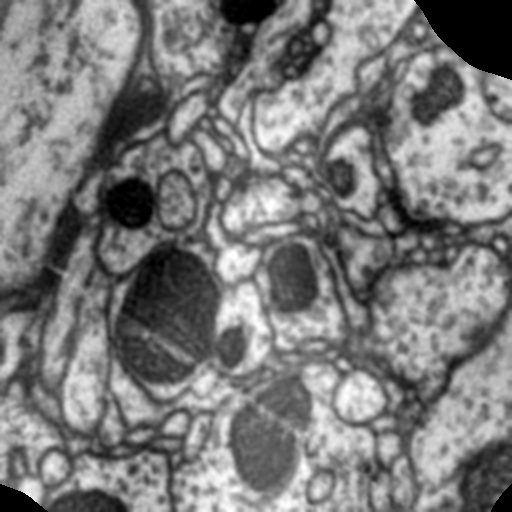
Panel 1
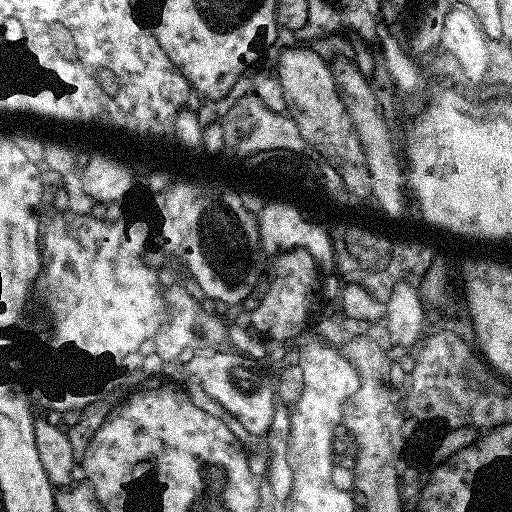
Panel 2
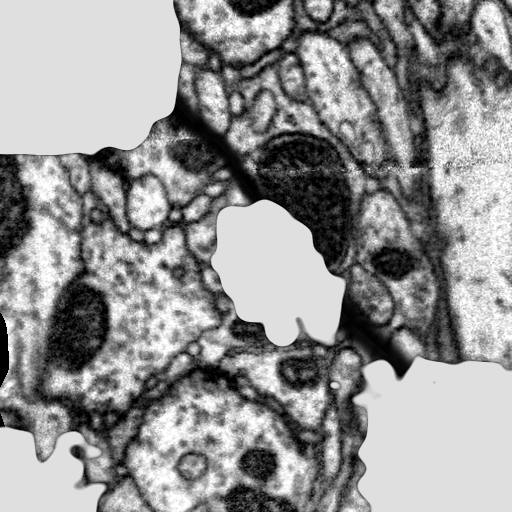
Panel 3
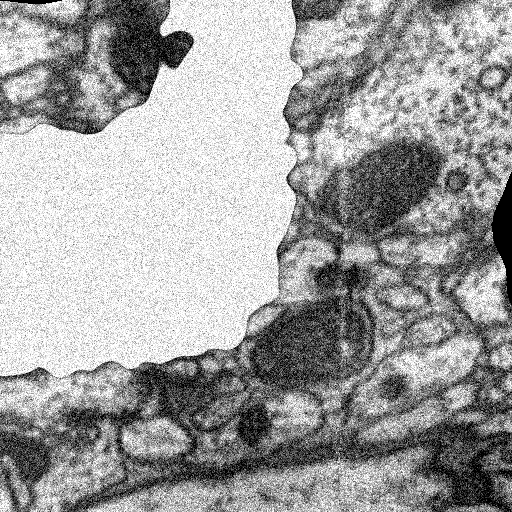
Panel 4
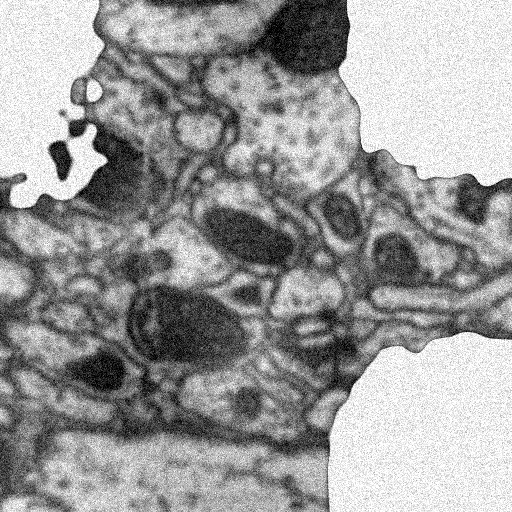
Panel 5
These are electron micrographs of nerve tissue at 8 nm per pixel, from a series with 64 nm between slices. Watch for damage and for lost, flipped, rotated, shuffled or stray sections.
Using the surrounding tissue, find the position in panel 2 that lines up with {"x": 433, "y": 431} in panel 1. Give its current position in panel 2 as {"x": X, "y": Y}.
{"x": 25, "y": 195}

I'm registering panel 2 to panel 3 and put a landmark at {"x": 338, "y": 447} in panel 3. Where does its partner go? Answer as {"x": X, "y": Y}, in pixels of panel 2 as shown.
{"x": 287, "y": 458}

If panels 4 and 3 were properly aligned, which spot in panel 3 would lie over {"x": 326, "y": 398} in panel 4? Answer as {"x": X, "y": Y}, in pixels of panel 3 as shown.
{"x": 360, "y": 185}

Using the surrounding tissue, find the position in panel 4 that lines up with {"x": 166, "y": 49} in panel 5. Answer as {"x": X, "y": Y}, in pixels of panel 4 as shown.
{"x": 315, "y": 65}

